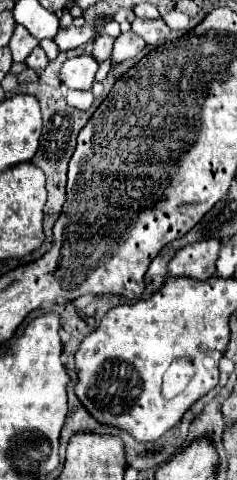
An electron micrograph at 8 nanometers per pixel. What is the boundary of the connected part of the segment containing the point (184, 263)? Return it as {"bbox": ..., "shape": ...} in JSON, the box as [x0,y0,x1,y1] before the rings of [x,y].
{"bbox":[169,239,219,279],"shape":[[[207,239],[199,243],[185,245],[169,261],[171,277],[191,277],[191,279],[209,279],[215,275],[215,261],[219,257],[219,239]]]}

